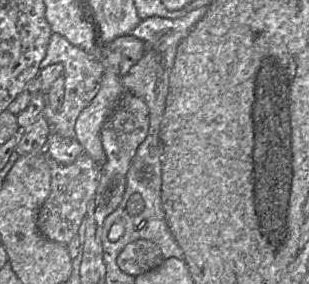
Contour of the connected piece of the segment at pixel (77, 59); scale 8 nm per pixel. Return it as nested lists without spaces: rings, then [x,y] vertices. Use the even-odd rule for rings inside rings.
[[[52,33],[46,55],[40,62],[39,67],[44,69],[49,65],[57,63],[62,64],[64,68],[64,100],[62,105],[57,109],[52,109],[49,105],[46,106],[45,119],[49,125],[50,132],[55,132],[65,138],[76,138],[75,123],[81,112],[97,95],[104,68],[98,59],[73,45],[60,34]]]

